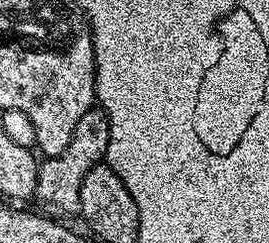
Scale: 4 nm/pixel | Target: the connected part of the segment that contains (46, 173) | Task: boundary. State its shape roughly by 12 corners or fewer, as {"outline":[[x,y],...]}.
{"outline":[[86,111],[66,152],[44,158],[36,198],[60,214],[80,208],[82,180],[107,159],[110,120]]}

